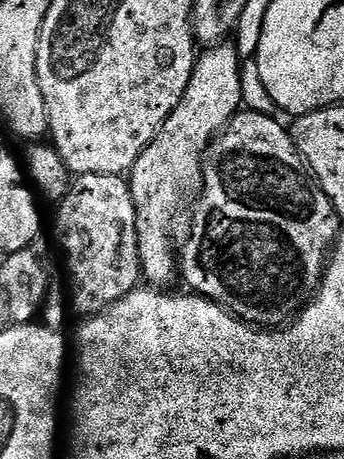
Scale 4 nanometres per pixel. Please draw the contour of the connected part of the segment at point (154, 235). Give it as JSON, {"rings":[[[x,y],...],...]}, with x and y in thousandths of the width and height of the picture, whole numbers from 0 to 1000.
{"rings":[[[645,94],[599,105],[576,122],[573,139],[561,144],[561,161],[555,163],[555,181],[544,181],[544,198],[532,207],[532,216],[520,224],[520,233],[509,233],[509,242],[497,242],[497,251],[474,268],[468,283],[451,294],[451,303],[424,325],[416,329],[416,338],[404,338],[404,346],[387,357],[381,375],[372,379],[369,392],[375,399],[375,414],[387,427],[387,440],[392,442],[392,460],[398,462],[398,519],[404,521],[404,556],[410,558],[410,590],[424,614],[442,617],[456,625],[480,625],[500,603],[520,586],[520,569],[509,558],[509,534],[503,542],[503,525],[488,516],[480,505],[491,499],[491,488],[515,473],[515,462],[523,460],[535,447],[558,449],[564,440],[581,431],[596,407],[596,364],[590,357],[590,344],[608,329],[613,309],[628,301],[631,292],[663,272],[666,261],[680,255],[683,248],[703,235],[701,224],[701,144],[706,139],[706,126],[689,118],[689,100],[677,94]]]}

